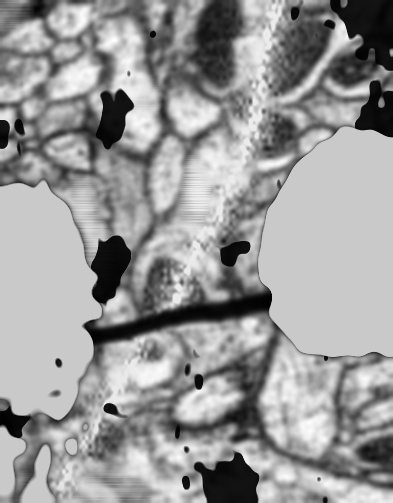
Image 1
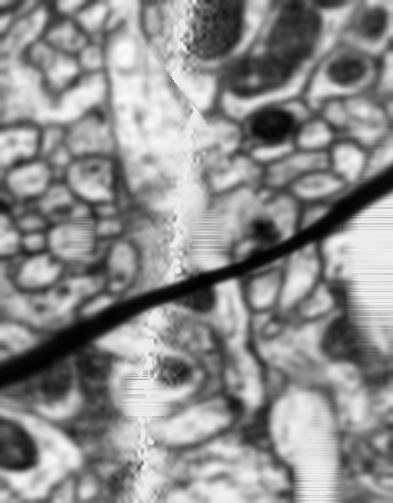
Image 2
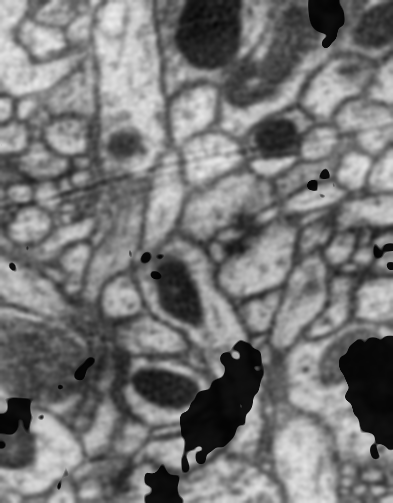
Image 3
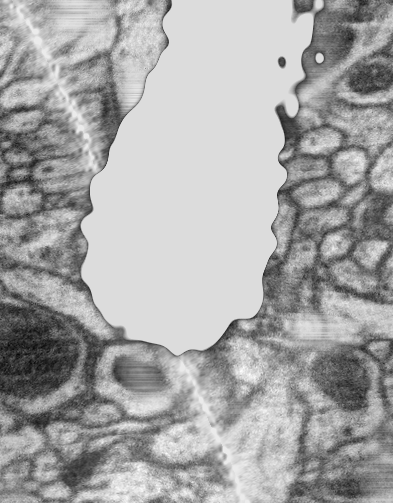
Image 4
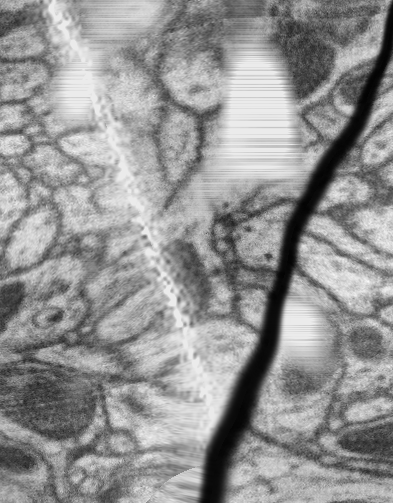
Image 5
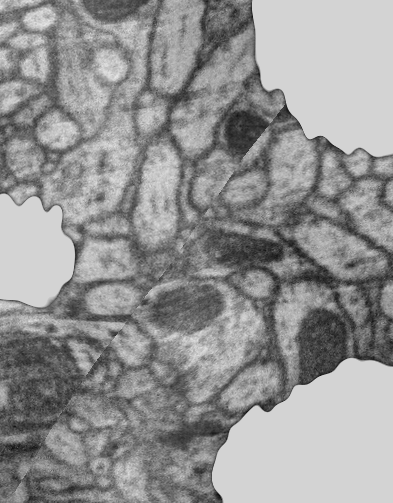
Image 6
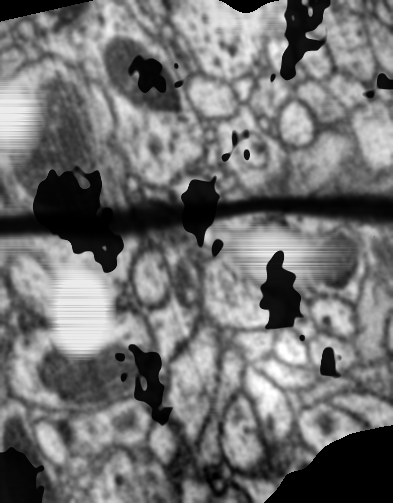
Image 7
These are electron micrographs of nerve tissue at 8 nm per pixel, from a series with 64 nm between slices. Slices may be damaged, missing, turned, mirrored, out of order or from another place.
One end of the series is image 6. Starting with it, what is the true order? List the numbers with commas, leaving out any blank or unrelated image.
6, 7, 5, 1, 4, 2, 3

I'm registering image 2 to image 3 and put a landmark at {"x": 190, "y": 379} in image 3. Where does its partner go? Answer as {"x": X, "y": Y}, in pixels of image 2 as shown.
{"x": 191, "y": 362}

